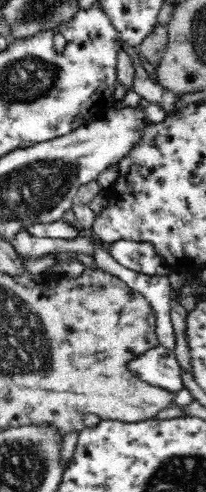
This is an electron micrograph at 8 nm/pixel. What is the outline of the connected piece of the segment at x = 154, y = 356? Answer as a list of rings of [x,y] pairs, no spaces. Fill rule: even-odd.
[[[156,345],[146,350],[140,356],[128,360],[126,367],[140,380],[152,386],[173,392],[185,388],[176,355],[165,346]]]

